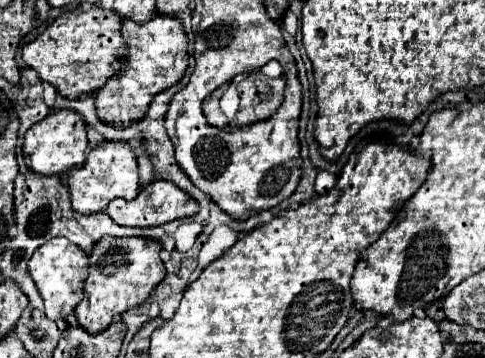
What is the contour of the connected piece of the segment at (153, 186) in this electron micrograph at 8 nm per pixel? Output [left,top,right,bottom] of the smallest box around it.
[108,180,198,226]

